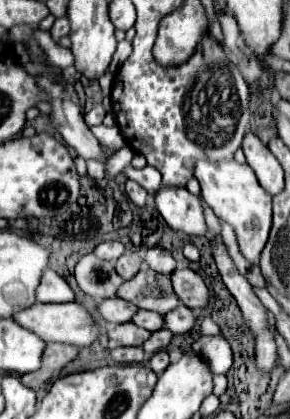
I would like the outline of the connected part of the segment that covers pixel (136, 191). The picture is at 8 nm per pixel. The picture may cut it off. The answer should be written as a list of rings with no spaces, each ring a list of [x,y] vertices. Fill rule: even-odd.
[[[127,179],[127,183],[125,183],[125,191],[127,191],[127,195],[129,195],[129,199],[137,205],[137,207],[143,207],[145,205],[145,199],[147,199],[147,191],[137,183],[137,181],[131,181],[131,179]]]

